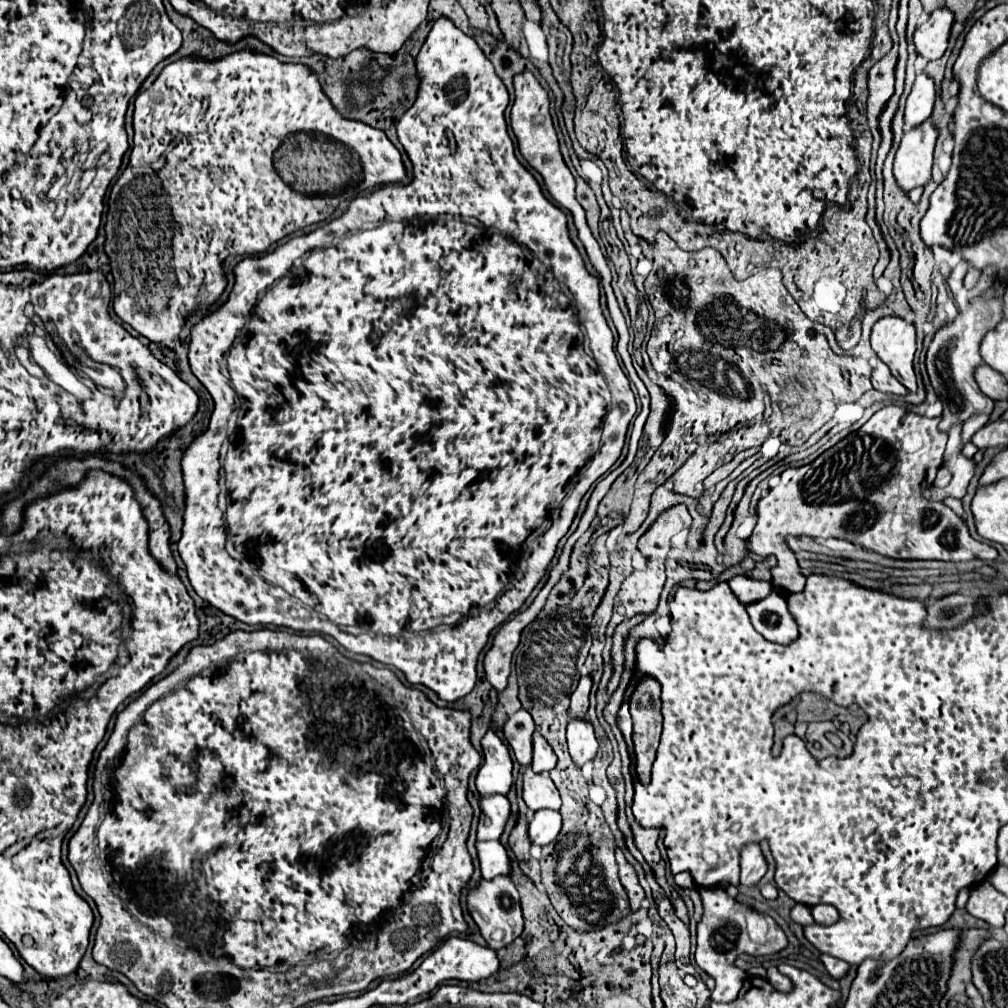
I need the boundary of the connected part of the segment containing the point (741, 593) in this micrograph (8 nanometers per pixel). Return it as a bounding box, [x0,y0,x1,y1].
[728,576,772,606]

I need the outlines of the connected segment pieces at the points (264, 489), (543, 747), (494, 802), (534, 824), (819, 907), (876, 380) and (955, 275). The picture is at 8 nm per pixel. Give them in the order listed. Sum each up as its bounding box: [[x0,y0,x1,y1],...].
[[178,18,638,702],[530,732,556,774],[478,794,510,840],[528,808,562,846],[810,904,839,924],[872,362,908,396],[948,260,968,288]]

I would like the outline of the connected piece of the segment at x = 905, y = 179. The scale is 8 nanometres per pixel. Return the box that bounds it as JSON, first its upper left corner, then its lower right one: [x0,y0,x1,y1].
[894,120,938,192]

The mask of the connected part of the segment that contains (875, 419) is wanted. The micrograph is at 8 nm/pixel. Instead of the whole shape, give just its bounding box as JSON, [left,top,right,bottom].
[746,404,998,590]

